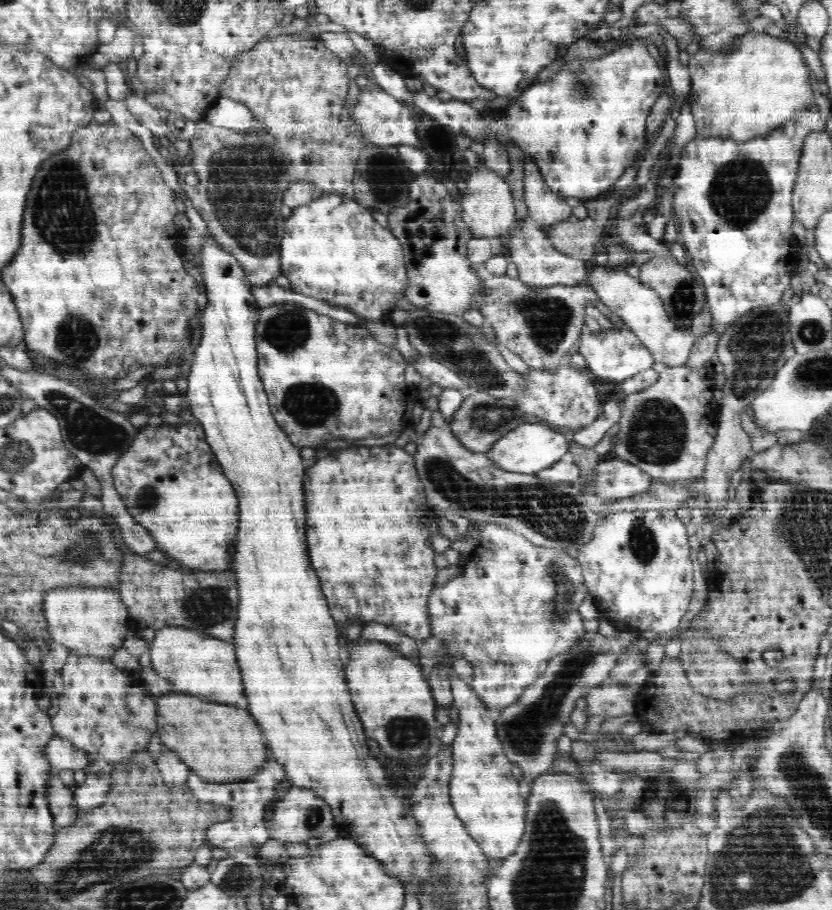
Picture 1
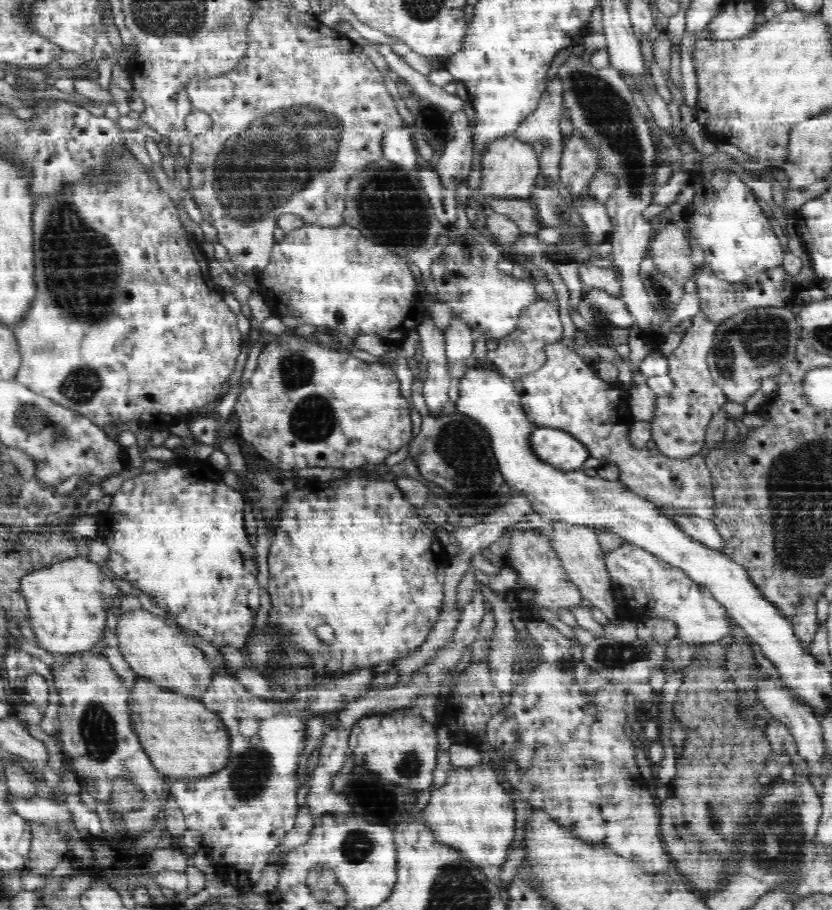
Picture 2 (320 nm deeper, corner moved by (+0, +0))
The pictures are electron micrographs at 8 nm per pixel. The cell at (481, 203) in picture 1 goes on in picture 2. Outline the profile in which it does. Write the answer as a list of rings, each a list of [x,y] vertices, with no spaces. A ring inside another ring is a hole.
[[[505,135],[502,138],[496,138],[485,148],[484,154],[480,158],[481,180],[480,191],[484,200],[494,200],[498,197],[501,199],[529,199],[532,194],[532,188],[536,186],[536,178],[540,176],[539,165],[539,147],[535,144],[527,143],[518,139],[516,135]]]

